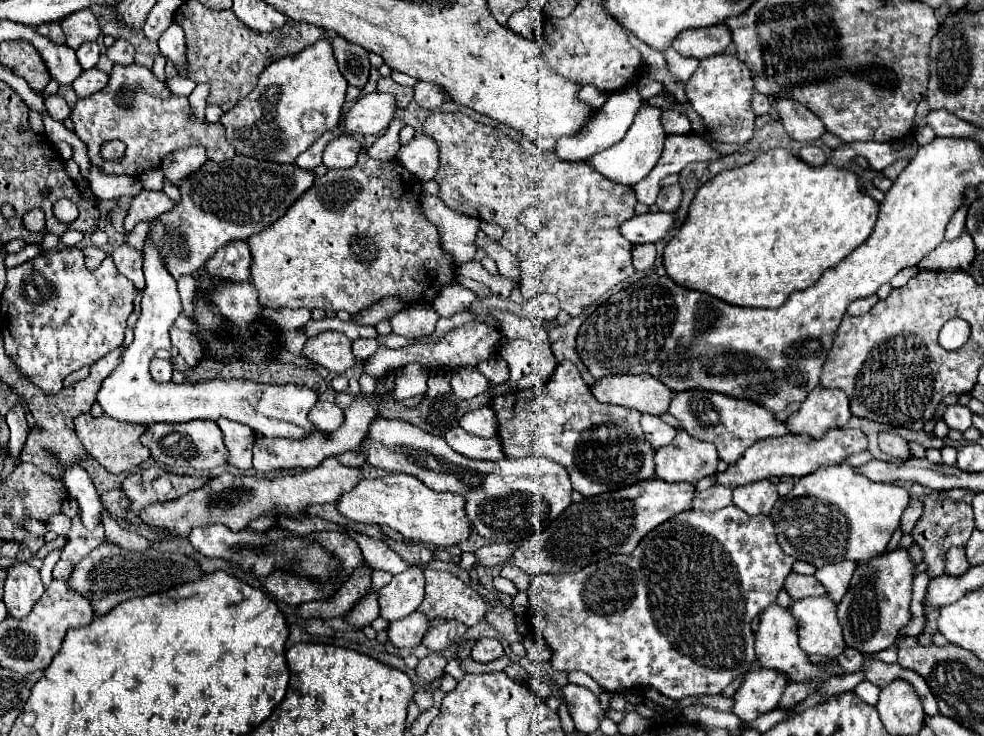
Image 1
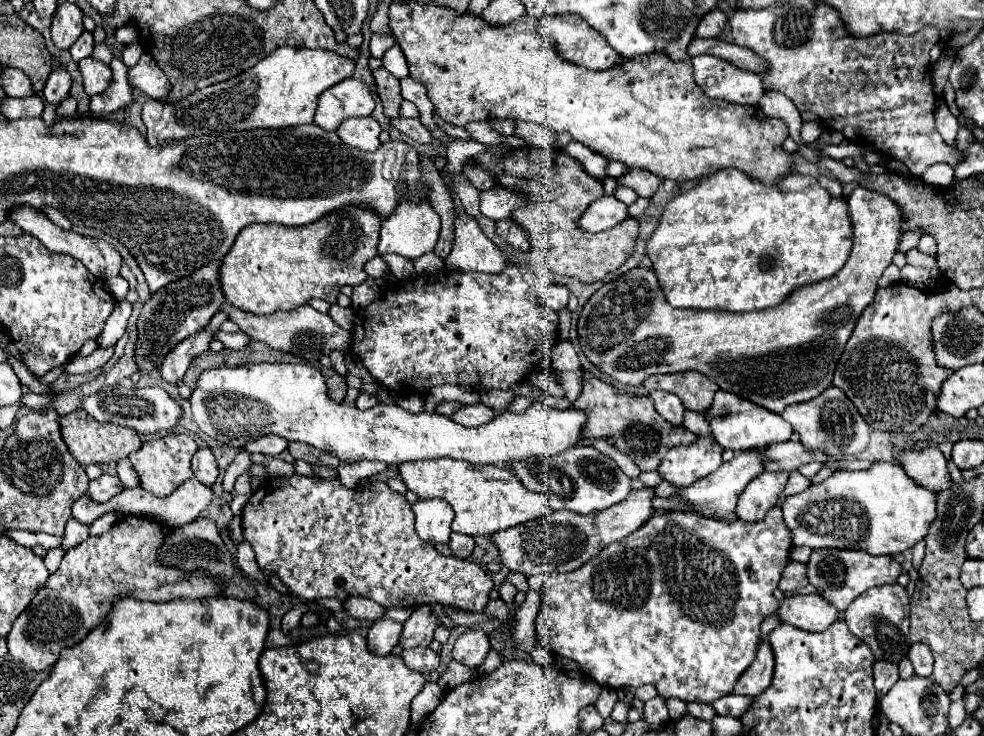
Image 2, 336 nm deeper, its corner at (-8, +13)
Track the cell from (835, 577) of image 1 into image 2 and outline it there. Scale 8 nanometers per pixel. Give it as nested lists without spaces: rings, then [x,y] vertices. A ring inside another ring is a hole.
[[[814,549],[810,555],[810,561],[806,563],[808,569],[808,583],[816,587],[816,591],[838,609],[838,615],[844,615],[848,605],[864,591],[876,585],[890,585],[896,583],[900,573],[904,571],[898,561],[890,555],[868,555],[864,551],[852,551],[852,549]]]

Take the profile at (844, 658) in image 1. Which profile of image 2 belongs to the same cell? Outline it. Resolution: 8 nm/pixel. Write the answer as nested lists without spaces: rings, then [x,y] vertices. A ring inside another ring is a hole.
[[[876,661],[876,665],[874,665],[874,679],[876,679],[876,695],[882,697],[900,679],[896,663]]]

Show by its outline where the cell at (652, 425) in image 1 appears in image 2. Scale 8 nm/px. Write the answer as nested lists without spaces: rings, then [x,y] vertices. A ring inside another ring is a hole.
[[[652,391],[650,393],[652,401],[656,403],[656,411],[670,421],[672,425],[682,425],[682,415],[684,415],[684,405],[682,401],[674,395],[674,393],[666,393],[666,391]]]

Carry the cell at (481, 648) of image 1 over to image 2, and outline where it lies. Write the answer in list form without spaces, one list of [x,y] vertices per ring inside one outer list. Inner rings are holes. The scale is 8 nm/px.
[[[466,631],[460,635],[452,649],[452,659],[460,661],[468,667],[480,667],[490,651],[490,643],[486,633],[482,631]]]

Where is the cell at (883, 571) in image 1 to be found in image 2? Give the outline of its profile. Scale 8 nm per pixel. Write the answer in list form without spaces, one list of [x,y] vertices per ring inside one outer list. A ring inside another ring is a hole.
[[[898,583],[894,585],[884,585],[884,587],[872,587],[856,601],[850,603],[850,609],[846,609],[844,619],[850,627],[850,631],[866,641],[870,645],[872,653],[876,655],[878,661],[890,661],[890,663],[900,663],[908,655],[910,641],[908,641],[908,629],[910,629],[910,599],[906,595],[906,589],[900,587]]]

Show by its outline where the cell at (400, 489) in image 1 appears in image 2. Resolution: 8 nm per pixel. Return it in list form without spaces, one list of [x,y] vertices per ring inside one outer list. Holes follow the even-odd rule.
[[[442,459],[402,463],[398,471],[406,487],[414,491],[420,499],[446,499],[456,513],[452,531],[464,535],[492,535],[500,529],[526,523],[548,513],[546,497],[542,493],[528,491],[522,481],[510,469],[504,467],[470,465],[466,461]]]

